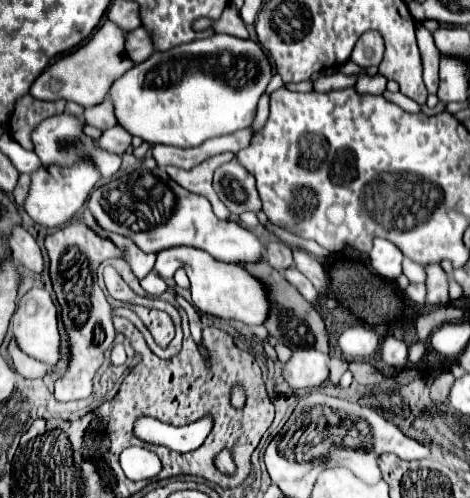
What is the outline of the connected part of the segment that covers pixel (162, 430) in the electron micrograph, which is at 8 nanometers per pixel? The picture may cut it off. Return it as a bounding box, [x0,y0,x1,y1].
[135,416,211,454]

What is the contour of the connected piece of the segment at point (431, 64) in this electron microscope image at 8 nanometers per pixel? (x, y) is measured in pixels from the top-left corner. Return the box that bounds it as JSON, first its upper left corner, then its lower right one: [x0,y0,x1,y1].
[417,24,439,94]

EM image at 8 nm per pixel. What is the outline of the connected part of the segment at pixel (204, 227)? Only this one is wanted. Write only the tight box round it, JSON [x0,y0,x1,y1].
[87,168,265,262]

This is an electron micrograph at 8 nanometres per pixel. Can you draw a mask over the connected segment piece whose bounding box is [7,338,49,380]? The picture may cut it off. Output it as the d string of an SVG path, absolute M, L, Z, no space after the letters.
M11 338L11 342L9 342L9 346L7 346L7 354L9 354L11 362L13 362L15 372L21 374L23 378L31 378L31 380L33 380L33 378L43 378L43 374L49 372L49 366L47 366L47 364L43 364L43 362L39 362L39 360L31 360L29 356L21 354L21 350L19 350L19 346L15 344L13 338Z

